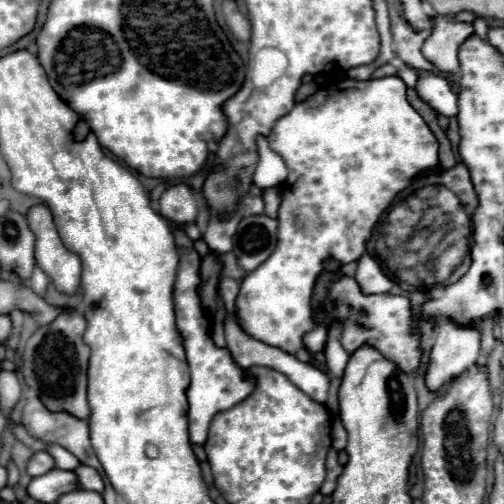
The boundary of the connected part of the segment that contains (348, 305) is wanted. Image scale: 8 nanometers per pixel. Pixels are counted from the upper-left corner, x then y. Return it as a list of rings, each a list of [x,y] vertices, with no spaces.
[[[340,277],[330,287],[330,299],[336,303],[334,317],[344,321],[342,329],[342,345],[348,353],[358,349],[362,343],[370,343],[382,355],[392,359],[402,371],[416,371],[420,363],[418,337],[412,329],[414,315],[410,311],[410,301],[402,295],[362,295],[354,277]]]

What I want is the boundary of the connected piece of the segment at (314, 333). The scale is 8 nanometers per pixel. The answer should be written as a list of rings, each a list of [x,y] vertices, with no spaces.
[[[318,325],[318,327],[314,327],[314,329],[304,337],[304,343],[306,343],[308,351],[316,353],[316,351],[322,351],[322,349],[324,349],[326,337],[328,337],[328,327]]]

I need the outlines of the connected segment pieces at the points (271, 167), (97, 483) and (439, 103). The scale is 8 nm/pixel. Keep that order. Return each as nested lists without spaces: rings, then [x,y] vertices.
[[[264,137],[258,139],[258,167],[254,173],[254,185],[268,189],[268,187],[280,187],[288,175],[288,169],[284,167],[284,159],[280,159],[280,155],[276,155],[270,147],[268,141]]]
[[[78,465],[78,467],[74,469],[74,473],[76,473],[76,477],[78,477],[78,487],[80,487],[80,489],[88,489],[88,491],[98,491],[98,493],[102,493],[104,483],[102,483],[100,475],[98,475],[92,467],[88,467],[88,465]]]
[[[432,73],[432,75],[418,77],[416,93],[434,111],[438,111],[438,113],[442,113],[446,117],[454,117],[458,113],[458,103],[456,103],[458,97],[450,91],[448,81],[444,77],[440,77],[440,75]]]

